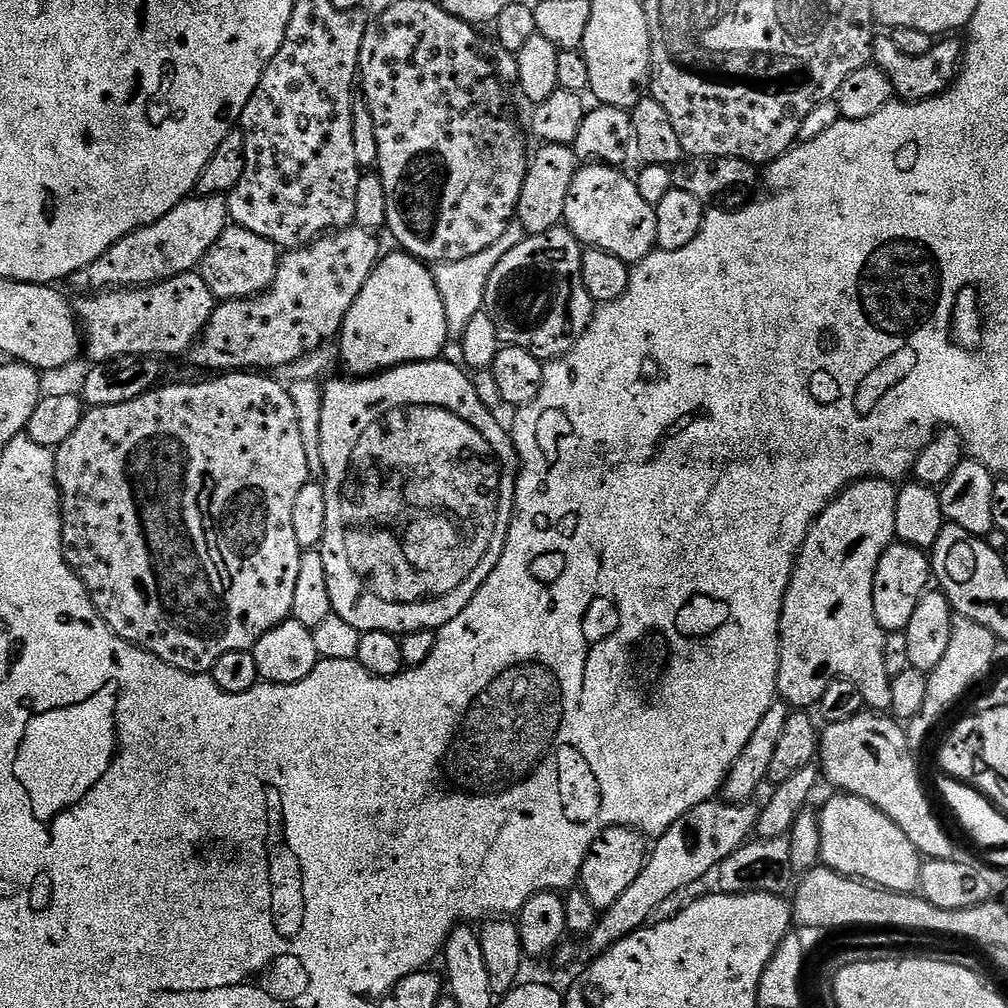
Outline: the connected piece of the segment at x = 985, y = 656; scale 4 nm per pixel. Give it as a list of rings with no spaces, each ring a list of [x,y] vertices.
[[[953,615],[950,647],[942,662],[938,662],[938,666],[934,666],[934,670],[928,673],[926,702],[922,702],[922,710],[910,722],[913,733],[934,727],[943,718],[944,712],[950,711],[991,670],[992,663],[996,660],[996,647],[997,638],[990,634],[990,630],[986,630],[986,626],[978,626],[978,622],[965,616]]]

